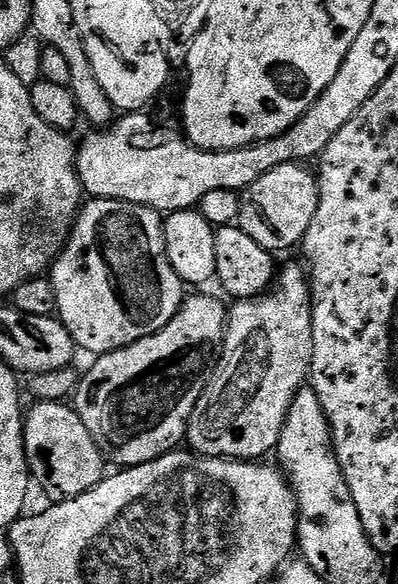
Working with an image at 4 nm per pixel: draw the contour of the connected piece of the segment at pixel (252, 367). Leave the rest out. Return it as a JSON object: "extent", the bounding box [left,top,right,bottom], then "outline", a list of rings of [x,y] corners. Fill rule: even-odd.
{"extent":[186,267,312,461],"outline":[[[288,267],[279,272],[275,280],[274,289],[269,290],[261,297],[254,299],[242,299],[233,302],[226,315],[226,330],[224,333],[224,346],[218,355],[218,362],[214,367],[214,374],[209,378],[208,388],[202,393],[198,405],[188,422],[188,433],[186,443],[197,456],[209,459],[234,459],[237,461],[260,461],[263,455],[271,456],[275,452],[280,434],[284,428],[286,417],[290,413],[290,405],[294,397],[309,382],[310,368],[312,366],[312,292],[310,290],[310,279],[305,268]]]}

